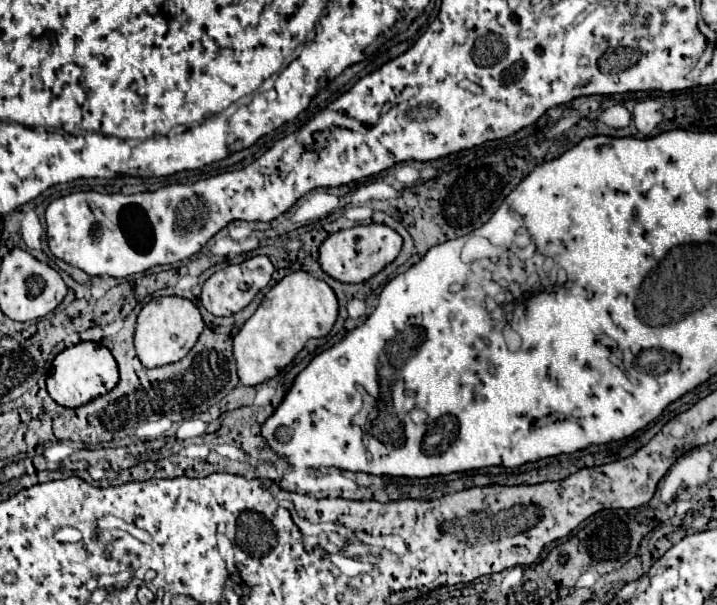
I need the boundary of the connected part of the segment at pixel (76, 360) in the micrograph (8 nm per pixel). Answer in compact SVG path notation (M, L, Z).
M79 343L65 351L61 351L53 359L53 369L47 377L49 395L63 407L79 407L89 403L91 399L109 393L119 381L117 363L111 351L99 343Z

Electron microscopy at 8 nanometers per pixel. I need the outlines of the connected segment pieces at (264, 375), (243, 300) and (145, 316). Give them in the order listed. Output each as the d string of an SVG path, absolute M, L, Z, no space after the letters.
M305 271L283 277L261 301L233 339L233 357L243 385L259 385L287 367L303 349L307 339L325 337L337 319L337 297L333 289Z
M265 255L249 257L247 261L243 261L239 265L229 265L225 269L215 271L203 285L201 303L213 315L221 315L221 317L235 315L253 301L253 297L271 281L271 275L273 275L273 265L271 265L269 257L265 257Z
M185 297L153 299L141 309L137 317L137 331L135 331L137 357L145 367L161 367L167 363L175 363L191 351L201 331L203 331L203 317L193 301Z

